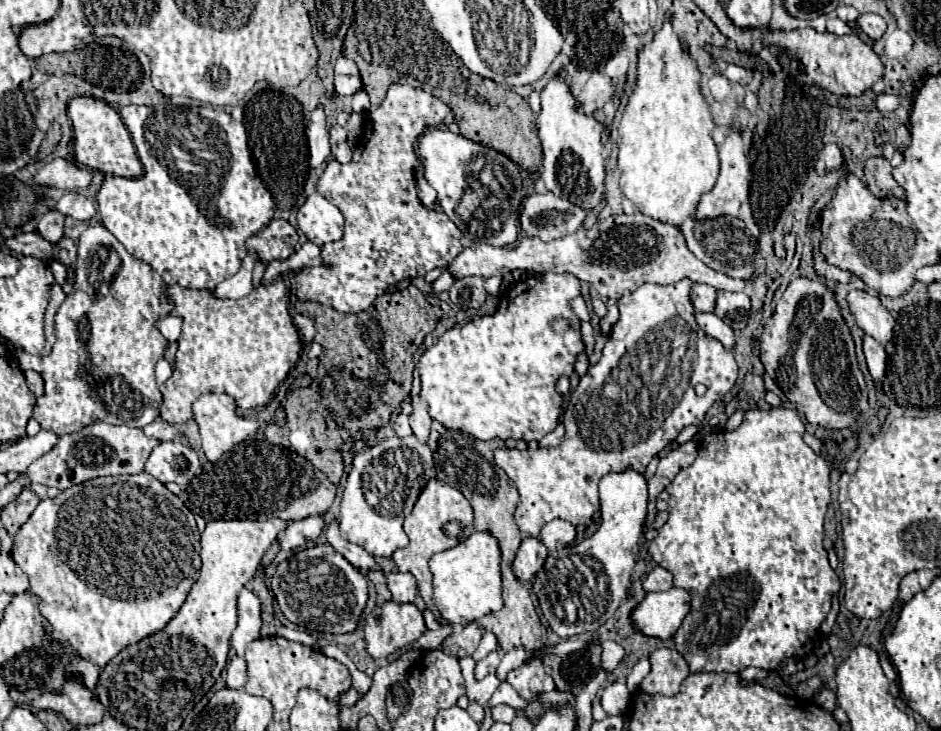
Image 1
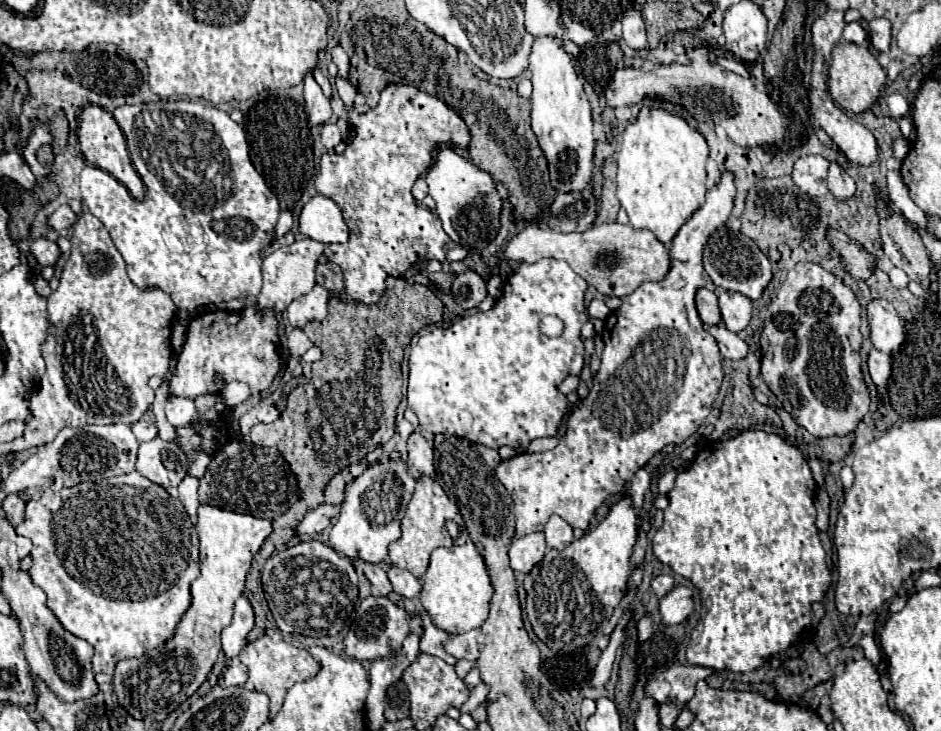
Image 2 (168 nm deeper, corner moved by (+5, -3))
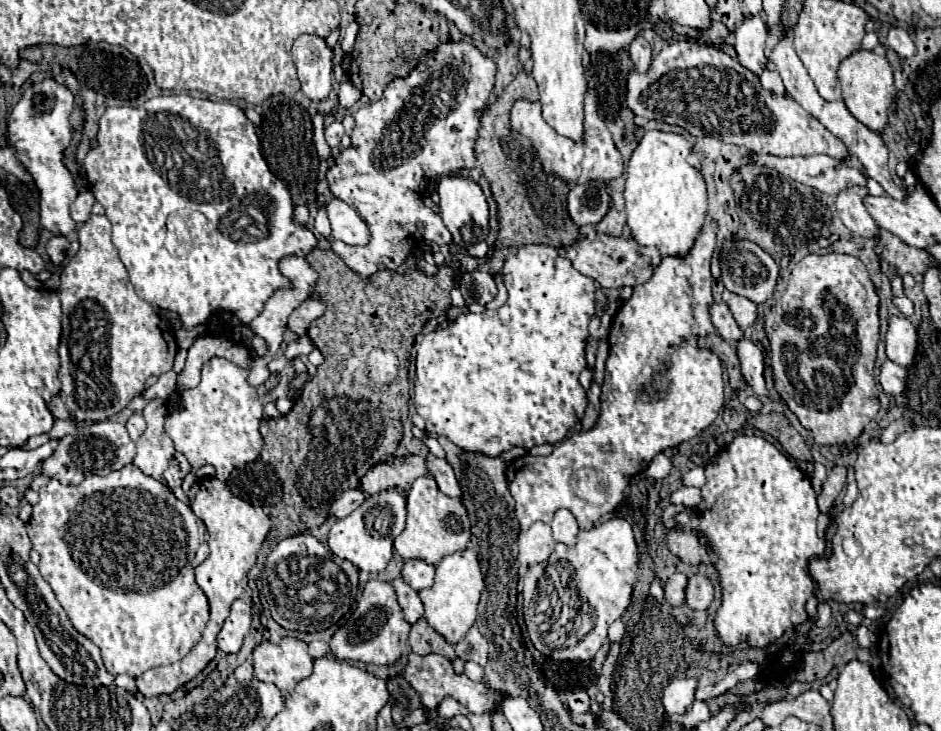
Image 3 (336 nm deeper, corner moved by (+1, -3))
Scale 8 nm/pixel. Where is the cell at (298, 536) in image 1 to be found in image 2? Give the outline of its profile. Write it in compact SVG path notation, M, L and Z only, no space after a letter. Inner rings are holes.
M319 504L315 510L309 510L303 518L303 522L297 526L297 534L313 534L313 532L323 532L331 518L335 518L339 514L341 506L335 504Z

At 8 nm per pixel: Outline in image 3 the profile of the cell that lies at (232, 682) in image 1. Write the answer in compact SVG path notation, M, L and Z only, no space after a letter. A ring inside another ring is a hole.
M245 660L241 666L235 668L235 678L239 682L249 682L253 678L253 664L251 664L251 660Z

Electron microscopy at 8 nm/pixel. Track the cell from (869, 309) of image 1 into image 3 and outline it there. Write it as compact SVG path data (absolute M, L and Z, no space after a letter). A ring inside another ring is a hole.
M889 316L889 326L885 334L887 358L899 366L909 366L915 358L917 330L905 316Z

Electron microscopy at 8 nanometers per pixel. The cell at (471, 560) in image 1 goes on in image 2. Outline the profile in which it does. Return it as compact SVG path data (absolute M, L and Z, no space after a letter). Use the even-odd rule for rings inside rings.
M467 540L463 546L433 550L431 564L423 576L421 604L437 628L445 630L451 636L479 628L489 616L491 596L493 586L485 562L471 540Z

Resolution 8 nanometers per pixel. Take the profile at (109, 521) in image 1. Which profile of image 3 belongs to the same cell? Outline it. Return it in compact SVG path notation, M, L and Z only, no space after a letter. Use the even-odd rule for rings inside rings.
M135 464L125 466L123 470L111 472L105 478L89 476L79 486L61 486L59 482L49 480L49 484L39 490L39 504L33 506L33 516L27 522L27 532L33 542L33 550L37 550L41 556L39 572L41 572L43 580L47 580L49 586L53 588L53 592L55 592L59 604L63 606L63 610L67 612L73 628L101 648L101 656L103 656L103 662L105 662L105 668L109 674L113 674L113 676L127 674L127 676L135 678L153 666L165 666L165 664L177 662L195 646L195 642L199 642L201 632L205 630L205 624L209 620L209 604L207 604L207 596L195 582L195 568L209 554L207 528L185 502L181 502L173 496L173 492L163 482L159 482L151 476L145 476Z

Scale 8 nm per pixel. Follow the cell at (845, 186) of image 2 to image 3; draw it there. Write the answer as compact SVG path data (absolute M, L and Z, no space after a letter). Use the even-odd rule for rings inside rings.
M849 186L847 190L841 190L835 198L835 206L837 212L843 220L843 224L857 236L877 236L879 228L873 222L873 218L869 216L863 200L867 196L867 188L865 186Z

